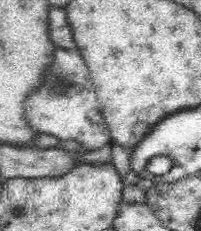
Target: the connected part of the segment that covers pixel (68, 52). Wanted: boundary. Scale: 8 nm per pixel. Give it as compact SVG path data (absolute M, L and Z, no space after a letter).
M76 47L54 49L54 63L44 77L42 87L26 101L26 120L39 133L55 135L62 141L78 142L88 151L112 143L102 106L98 104L90 70Z

